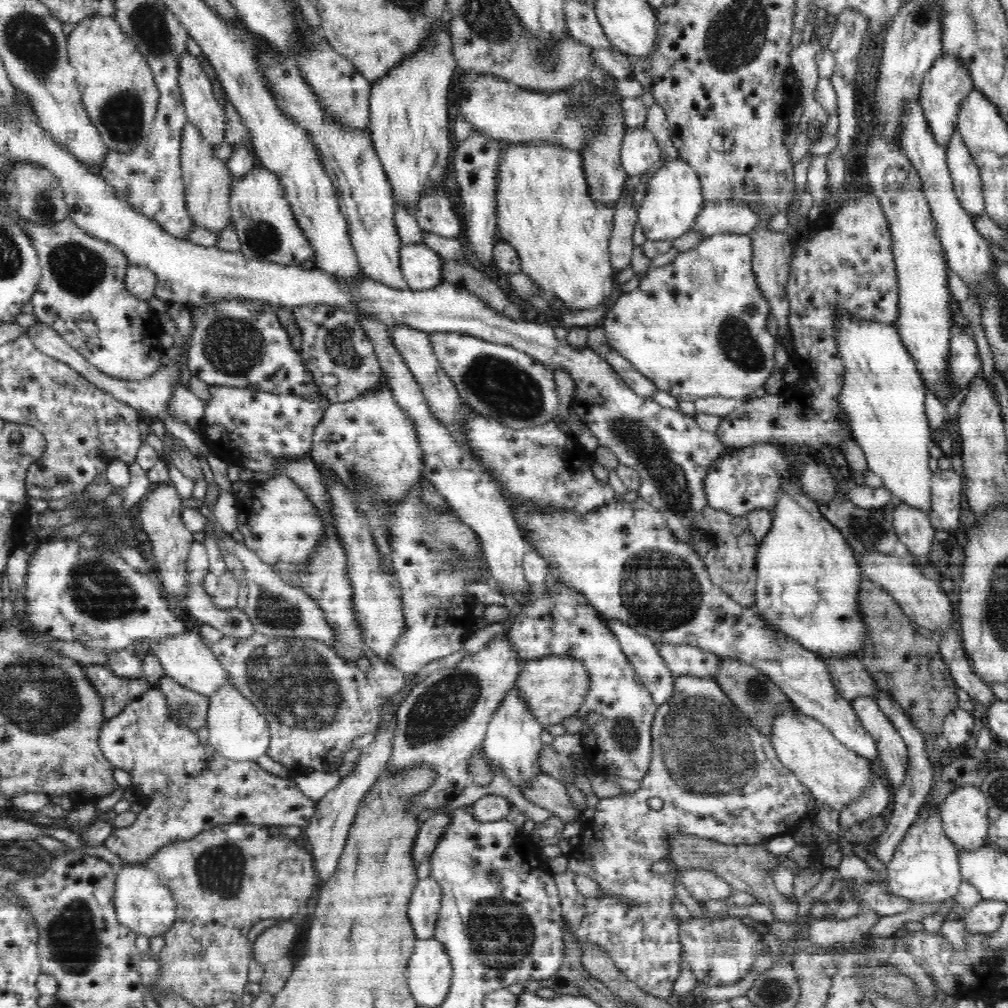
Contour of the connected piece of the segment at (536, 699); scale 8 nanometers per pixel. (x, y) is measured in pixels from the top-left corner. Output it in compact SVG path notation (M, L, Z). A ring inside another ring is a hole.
M561 656L524 662L523 669L516 680L517 694L525 702L525 708L542 727L557 725L565 718L580 711L584 704L585 692L589 688L588 674L585 674L582 663Z

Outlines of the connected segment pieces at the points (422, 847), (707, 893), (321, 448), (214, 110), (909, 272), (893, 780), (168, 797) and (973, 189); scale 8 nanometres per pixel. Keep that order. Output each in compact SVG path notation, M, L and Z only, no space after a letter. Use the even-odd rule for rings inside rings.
M452 811L434 814L422 822L416 838L416 844L414 844L414 850L412 850L412 856L415 858L417 866L427 860L430 854L435 851L440 837L444 834L451 821Z
M678 869L680 882L684 884L692 898L699 902L726 900L732 896L732 887L722 877L700 869Z
M388 373L382 374L382 380L373 392L358 396L353 401L343 403L331 403L324 411L322 420L316 424L313 430L313 441L310 457L321 468L323 475L339 482L351 494L353 504L357 512L365 518L365 524L372 534L373 542L376 542L377 554L379 554L379 566L394 577L397 575L394 567L394 551L392 551L392 512L400 508L400 504L408 498L412 488L420 482L424 472L424 449L420 447L416 421L406 413L406 409L398 404L392 393L391 382Z
M188 51L182 53L177 60L177 78L189 122L197 127L202 138L210 145L216 146L225 143L226 114L224 109L213 95L212 82L209 82L208 75L204 74L199 59L190 55Z
M874 136L870 140L868 152L866 152L866 172L870 178L872 192L880 198L882 210L887 216L893 242L895 242L895 269L899 276L899 315L896 326L899 328L899 335L906 345L910 356L915 360L919 368L920 377L924 385L938 399L945 395L947 357L950 356L950 342L953 337L954 328L949 322L948 302L952 297L948 289L948 269L946 264L947 256L943 250L940 236L934 225L932 213L928 209L928 201L922 191L922 180L918 172L913 168L912 162L905 152L884 152L884 140L880 136Z
M858 696L852 700L853 711L861 725L872 735L880 749L880 763L878 769L884 774L892 790L898 790L904 784L906 770L908 770L908 745L896 731L892 722L879 707L878 702L866 696Z
M150 688L144 695L140 696L139 699L130 702L127 708L120 712L120 714L112 719L106 720L103 726L103 730L100 733L100 744L99 749L103 752L103 755L108 759L115 768L125 770L131 776L131 787L139 790L141 802L143 803L143 810L137 814L137 818L134 823L130 826L123 828L114 828L111 835L105 840L105 846L112 853L117 854L124 864L141 864L144 865L148 860L151 859L156 852L160 849L170 846L174 842L182 842L183 840L190 840L193 836L196 836L199 832L204 832L208 828L212 828L218 825L229 825L232 823L238 824L251 824L252 826L258 827L280 827L285 828L287 826L299 826L305 830L310 824L312 817L316 812L316 799L307 797L300 791L300 788L294 783L292 776L281 778L275 776L270 772L267 772L257 761L233 761L225 759L220 753L216 752L216 749L212 747L208 742L204 744L198 737L197 732L189 730L184 724L176 722L170 715L170 710L166 704L166 697L159 688Z
M956 132L945 150L945 158L955 195L962 208L972 217L985 212L983 185L975 158L966 147L962 136Z

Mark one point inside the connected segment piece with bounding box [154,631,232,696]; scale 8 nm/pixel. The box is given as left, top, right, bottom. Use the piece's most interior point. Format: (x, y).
(185, 656)

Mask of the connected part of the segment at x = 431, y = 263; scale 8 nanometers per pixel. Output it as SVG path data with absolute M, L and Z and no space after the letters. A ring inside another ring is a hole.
M424 244L403 245L399 265L412 291L428 290L442 281L442 257Z

